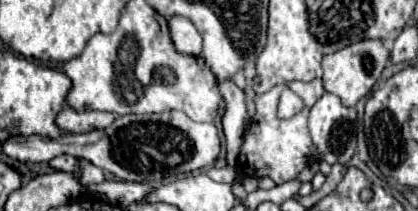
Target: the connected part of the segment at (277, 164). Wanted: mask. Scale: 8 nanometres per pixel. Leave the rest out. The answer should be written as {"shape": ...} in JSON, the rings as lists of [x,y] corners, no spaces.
{"shape":[[[322,80],[290,82],[288,86],[298,96],[304,98],[304,110],[290,120],[280,120],[280,118],[276,118],[276,104],[278,104],[282,86],[276,86],[264,94],[256,94],[254,96],[256,114],[254,114],[254,118],[246,130],[244,144],[242,144],[240,156],[238,156],[238,164],[240,164],[244,174],[248,174],[248,176],[270,176],[276,184],[284,184],[284,182],[296,178],[302,172],[302,168],[308,164],[310,154],[312,154],[312,140],[308,134],[308,112],[314,106],[314,102],[326,92],[322,86]]]}

